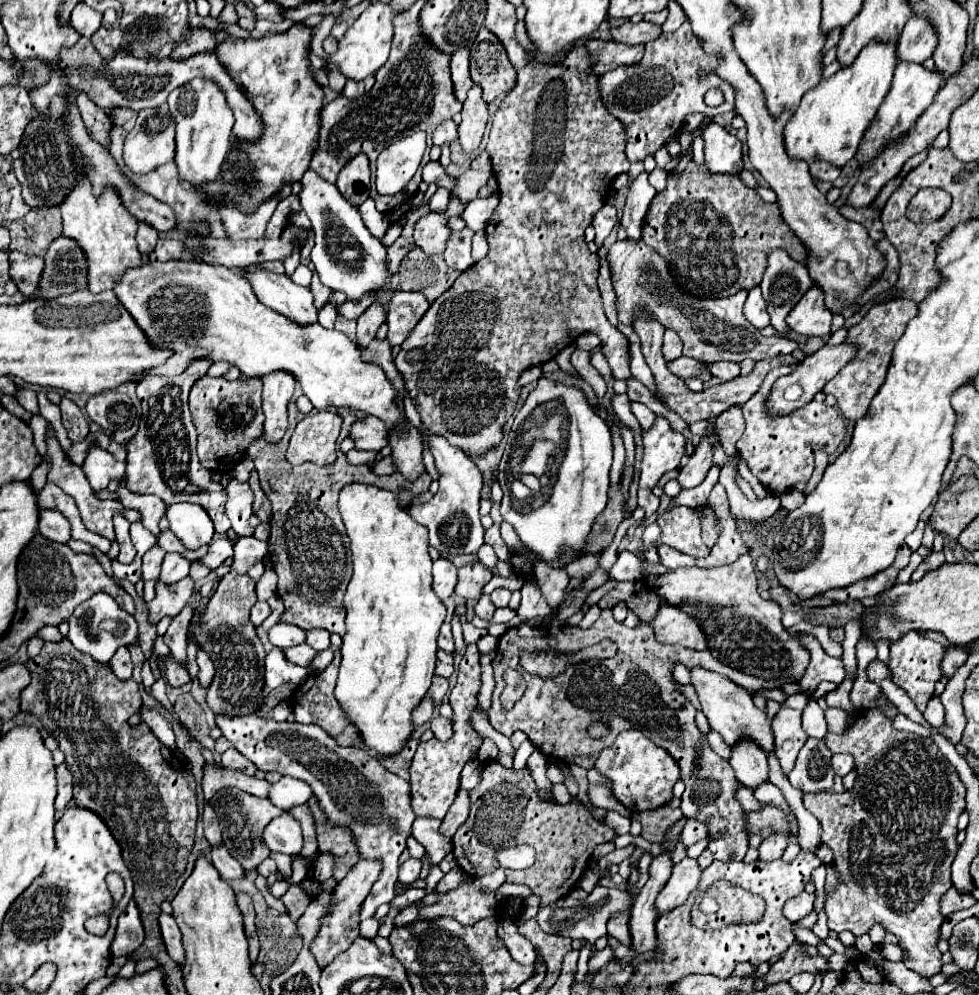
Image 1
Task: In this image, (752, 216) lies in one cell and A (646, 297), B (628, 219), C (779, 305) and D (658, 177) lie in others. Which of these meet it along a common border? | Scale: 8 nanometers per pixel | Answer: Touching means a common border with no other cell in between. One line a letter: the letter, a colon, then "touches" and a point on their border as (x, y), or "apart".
A: touches (677, 283)
B: touches (645, 217)
C: touches (789, 256)
D: touches (665, 185)

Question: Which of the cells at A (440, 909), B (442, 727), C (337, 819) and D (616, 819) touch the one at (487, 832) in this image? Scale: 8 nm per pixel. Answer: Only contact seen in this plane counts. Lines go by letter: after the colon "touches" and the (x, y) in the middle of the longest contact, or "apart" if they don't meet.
A: touches (491, 871)
B: apart
C: apart
D: touches (609, 827)

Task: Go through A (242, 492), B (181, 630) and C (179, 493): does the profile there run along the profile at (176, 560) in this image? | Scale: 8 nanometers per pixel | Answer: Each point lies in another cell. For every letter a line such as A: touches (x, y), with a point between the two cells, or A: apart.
A: apart
B: apart
C: apart

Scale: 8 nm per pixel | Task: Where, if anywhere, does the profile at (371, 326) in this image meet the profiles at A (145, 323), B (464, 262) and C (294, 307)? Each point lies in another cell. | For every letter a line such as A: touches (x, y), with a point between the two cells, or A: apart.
A: touches (358, 344)
B: apart
C: apart

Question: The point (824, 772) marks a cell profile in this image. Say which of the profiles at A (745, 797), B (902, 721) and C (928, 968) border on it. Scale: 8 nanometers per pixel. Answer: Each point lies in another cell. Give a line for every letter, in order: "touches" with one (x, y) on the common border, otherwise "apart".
A: apart
B: apart
C: touches (817, 792)

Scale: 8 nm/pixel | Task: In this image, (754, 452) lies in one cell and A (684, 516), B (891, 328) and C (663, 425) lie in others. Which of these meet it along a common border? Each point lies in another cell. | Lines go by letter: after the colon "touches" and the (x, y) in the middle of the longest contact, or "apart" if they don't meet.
A: apart
B: touches (840, 412)
C: apart

